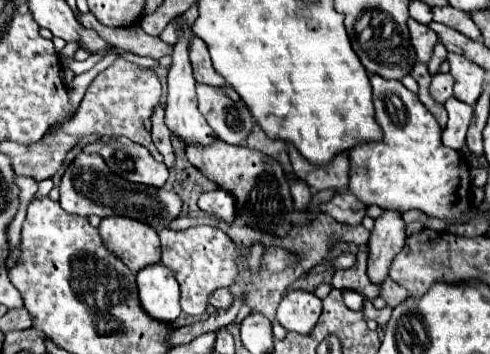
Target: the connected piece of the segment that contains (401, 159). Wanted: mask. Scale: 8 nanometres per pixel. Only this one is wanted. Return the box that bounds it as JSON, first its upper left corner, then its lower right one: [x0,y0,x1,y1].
[349,76,471,224]

